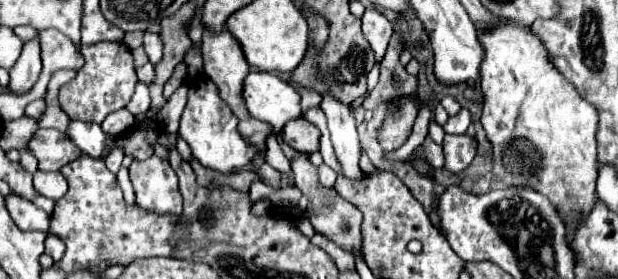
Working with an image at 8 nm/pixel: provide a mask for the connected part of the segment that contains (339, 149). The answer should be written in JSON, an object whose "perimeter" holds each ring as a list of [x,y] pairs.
{"perimeter":[[[323,96],[321,110],[327,116],[331,144],[335,148],[337,162],[341,164],[343,176],[353,182],[361,182],[365,178],[363,170],[359,168],[361,146],[359,146],[359,138],[357,138],[355,118],[351,116],[349,106],[335,102],[335,98],[331,98],[331,96]]]}

